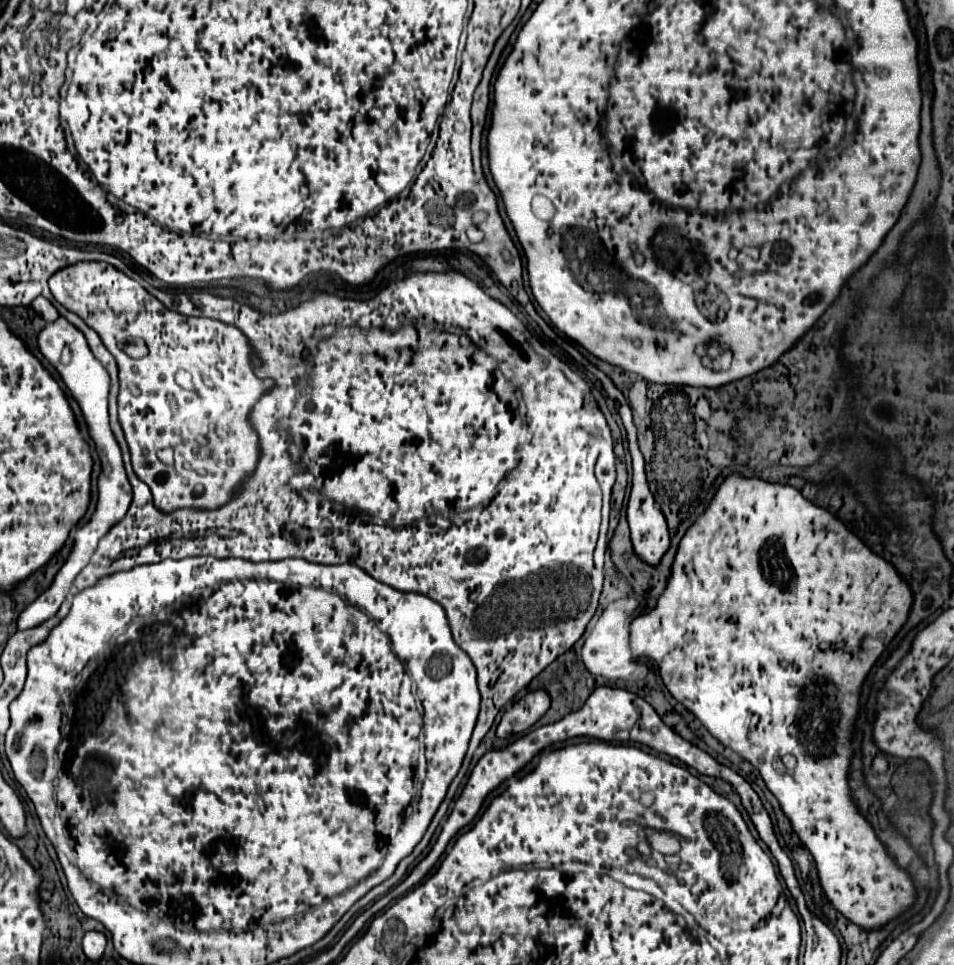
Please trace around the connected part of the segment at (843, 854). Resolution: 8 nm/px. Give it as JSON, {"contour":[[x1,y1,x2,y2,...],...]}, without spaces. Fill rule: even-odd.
{"contour":[[732,474,720,484,706,510,694,520,694,524,682,536,674,556,674,564,670,568,670,576,666,580,666,588,662,590,656,606,648,614,640,614,638,618,634,618,630,624,632,654,654,660,660,668,660,678,666,690,672,694,672,698,676,702,682,702,684,708,692,712,720,744,732,748,736,754,740,754,744,760,748,760,752,766,758,768,768,790,778,798,782,812,792,824,792,830,798,834,800,842,810,850,818,868,820,886,828,902,846,920,850,920,852,924,860,926,866,932,880,930,890,920,896,920,900,914,910,910,916,900,916,884,910,872,900,868,896,860,888,854,888,848,878,840,872,824,858,810,848,784,850,762,854,756,852,752,854,724,860,712,860,688,870,668,886,650,888,640,892,640,898,634,898,630,908,622,912,604,914,604,914,594,910,592,910,584,902,578,902,574,888,560,866,548,866,544,858,540,858,536,852,530,848,530,826,508,812,504,800,494,800,490,796,490,790,484],[788,754,796,758,794,768,786,768,782,764,782,756]]}

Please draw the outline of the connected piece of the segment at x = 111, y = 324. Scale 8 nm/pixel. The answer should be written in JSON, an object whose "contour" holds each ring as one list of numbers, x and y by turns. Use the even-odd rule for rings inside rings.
{"contour":[[76,262,76,264,70,264,66,268,60,268,56,274,50,276,48,280,50,284,50,292,52,296,56,298,56,302,60,302,64,308,68,308,70,312,76,312,92,330,96,330,96,334,102,338,104,346,110,350,110,354,116,358,118,362,118,378,120,378,120,394,118,394,118,418,120,418,120,424,122,424,122,430,124,430,124,436,126,436,126,442,130,446,130,454,132,454,132,466,134,466,134,472,140,480,144,480,144,484,148,484,148,488,152,490,152,496,154,496,154,506,164,512,164,514,170,514,170,512,176,512,180,508,194,508,194,510,216,510,216,508,222,508,222,504,228,504,242,488,242,484,254,474,256,466,258,466,258,456,260,456,260,442,258,442,258,432,254,430,254,426,250,424,250,412,254,410,254,404,256,400,260,400,260,396,264,392,270,392,270,388,274,386,274,380,266,378,266,380,260,380,254,370,256,370,256,360,252,358,252,346,250,346,250,340,238,332,238,328,230,326,230,324,224,324,220,320,214,320,214,318,192,318,192,316,184,316,184,314,178,314,174,310,168,310,160,300,156,300,152,294,148,294,142,286,138,286,138,282,134,282,132,278,128,278,124,272,120,272,118,268,114,268,112,264,106,264,106,262],[128,338,144,338,146,340,146,346,148,346,148,356,140,358,140,360,134,360,130,356,126,356,126,352,118,346,122,342,126,342],[178,370,188,370,192,374,192,390,186,390,186,388,172,388,172,382,176,384,174,380,174,374],[172,446,174,448,174,464,172,466,166,466,164,462,160,462,160,458,156,456,162,448,168,448]]}

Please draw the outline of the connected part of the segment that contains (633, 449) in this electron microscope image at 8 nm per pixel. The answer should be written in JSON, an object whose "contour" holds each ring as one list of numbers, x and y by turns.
{"contour":[[577,356,577,361,584,366,586,370,595,375,595,377,602,382,606,394,616,402,616,408,618,408,618,414,622,420,622,424,627,432,628,448,630,456,632,458,632,490,630,490,630,498,628,498,628,508,626,508,626,520,630,524,630,532,632,532,632,544,634,544,634,554,638,554,644,562,648,564,658,564,662,554,668,550,670,546,670,532,668,532,668,526,666,526,666,520,664,520,664,514,660,512,660,508,656,506,656,500,648,488,648,480,646,480,645,460,640,452,638,442,636,442,636,426,632,422,632,410,626,402,624,395,614,384,608,376,599,370,596,366,592,365,583,356]]}

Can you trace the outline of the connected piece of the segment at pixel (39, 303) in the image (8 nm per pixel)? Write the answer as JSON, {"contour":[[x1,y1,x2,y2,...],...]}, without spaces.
{"contour":[[38,296,34,302,32,302,32,308,46,320,46,322,52,322,58,318,58,310,52,306,50,300,46,300,44,296]]}

